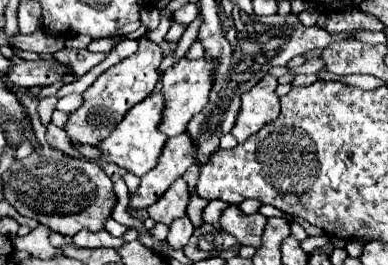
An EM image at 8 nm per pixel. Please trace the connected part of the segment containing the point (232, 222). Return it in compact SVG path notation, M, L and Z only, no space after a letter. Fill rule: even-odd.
M229 205L219 219L219 225L223 231L233 235L241 245L251 245L255 249L261 247L261 235L263 235L265 223L267 223L267 217L263 217L261 213L245 215L237 205Z

